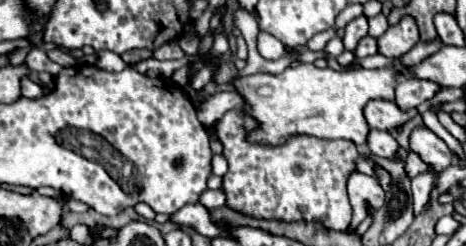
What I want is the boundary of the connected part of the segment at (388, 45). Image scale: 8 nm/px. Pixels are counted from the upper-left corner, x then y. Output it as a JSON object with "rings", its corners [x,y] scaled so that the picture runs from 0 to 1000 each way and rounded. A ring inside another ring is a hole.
{"rings":[[[861,69],[861,85],[852,102],[839,102],[813,159],[813,215],[835,232],[835,240],[852,240],[865,215],[873,215],[878,199],[886,199],[886,183],[899,167],[899,126],[891,102],[886,69]]]}

